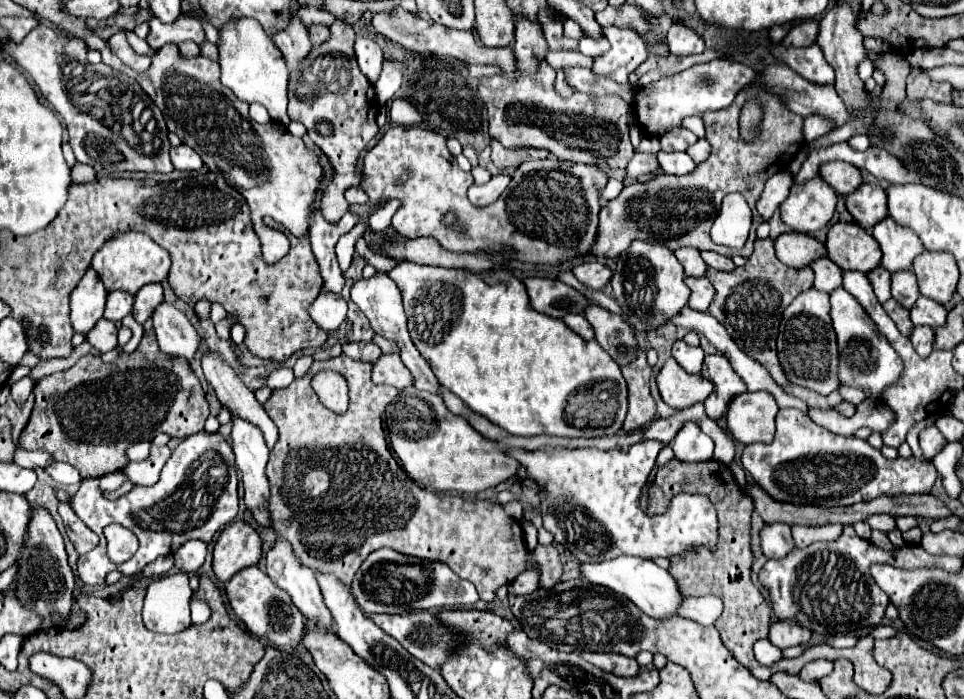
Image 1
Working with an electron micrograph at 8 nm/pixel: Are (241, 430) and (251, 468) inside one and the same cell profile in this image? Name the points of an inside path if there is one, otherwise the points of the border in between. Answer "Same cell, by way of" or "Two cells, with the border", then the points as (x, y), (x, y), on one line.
Same cell, by way of (258, 456)

